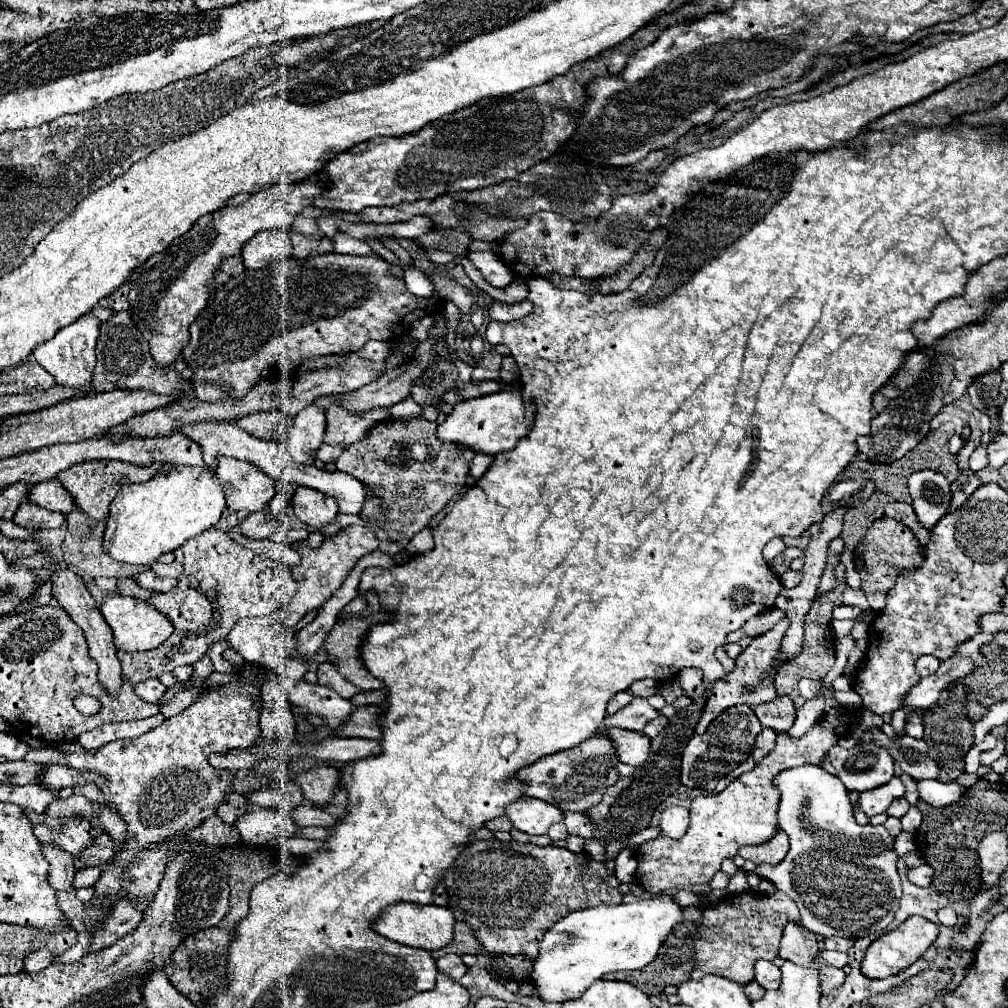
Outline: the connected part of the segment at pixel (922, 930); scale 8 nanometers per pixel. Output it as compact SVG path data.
M921 916L907 918L893 932L887 932L887 934L879 936L869 946L869 950L865 952L863 962L861 962L863 976L867 976L871 980L879 980L879 978L887 978L887 976L899 974L901 970L909 968L915 960L919 960L927 952L927 948L937 940L937 936L939 936L939 926L937 924L933 924L933 922L929 922L929 920L921 918Z

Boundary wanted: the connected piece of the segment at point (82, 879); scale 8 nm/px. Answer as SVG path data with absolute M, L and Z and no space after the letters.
M83 868L83 870L77 870L75 874L75 888L87 888L87 886L93 886L97 882L97 878L101 876L101 868Z

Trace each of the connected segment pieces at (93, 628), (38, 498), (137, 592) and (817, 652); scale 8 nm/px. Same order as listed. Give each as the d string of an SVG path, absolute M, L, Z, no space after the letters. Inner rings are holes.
M55 564L51 566L51 572L53 572L53 596L67 610L67 614L73 618L73 622L77 626L81 626L81 630L85 632L85 638L87 638L87 644L89 644L89 654L99 664L99 680L103 682L103 686L107 686L107 690L119 690L123 680L121 680L121 664L119 664L119 658L117 658L117 648L115 648L113 638L111 638L113 632L107 626L99 608L95 606L95 600L89 594L83 578L77 576L71 568L61 568L61 566L55 566Z
M53 478L51 482L41 482L31 488L31 498L29 502L35 502L37 506L43 506L47 510L71 514L77 510L73 496L63 488L63 484Z
M131 576L117 580L117 592L123 594L123 596L135 596L135 598L141 598L141 600L149 600L155 594L155 592L139 586L137 580L133 580Z
M825 594L821 598L817 598L809 610L809 614L805 617L805 644L803 644L803 654L799 658L795 658L795 662L787 662L787 666L781 666L777 676L775 676L775 688L777 694L787 694L791 698L799 696L797 690L797 682L801 678L813 678L813 680L821 680L825 678L825 674L833 668L835 664L835 644L833 644L833 632L831 632L831 621L833 608L841 604L841 598L833 594Z

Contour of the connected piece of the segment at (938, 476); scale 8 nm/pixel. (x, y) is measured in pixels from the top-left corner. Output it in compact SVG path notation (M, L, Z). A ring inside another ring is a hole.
M921 470L911 474L907 486L919 522L927 530L931 530L949 510L951 504L949 480L941 472Z

